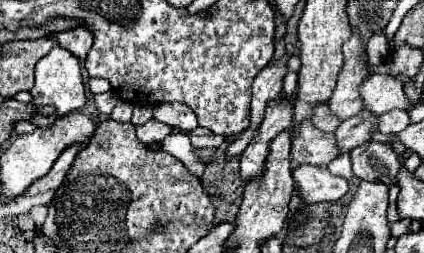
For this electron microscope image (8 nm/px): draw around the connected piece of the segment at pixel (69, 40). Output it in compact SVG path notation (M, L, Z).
M76 27L70 31L62 31L54 35L60 43L60 47L68 49L72 55L76 55L78 59L84 59L92 47L92 33L86 27Z

